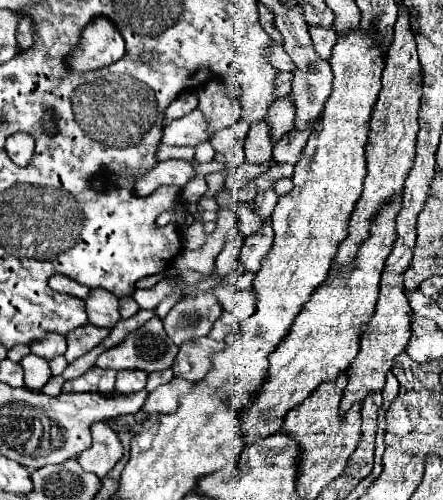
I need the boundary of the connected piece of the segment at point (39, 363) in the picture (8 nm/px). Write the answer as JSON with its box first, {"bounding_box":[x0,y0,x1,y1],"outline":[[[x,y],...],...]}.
{"bounding_box":[19,354,53,390],"outline":[[[27,354],[19,364],[23,368],[27,390],[41,390],[47,384],[47,380],[53,376],[49,370],[49,362],[41,356]]]}

